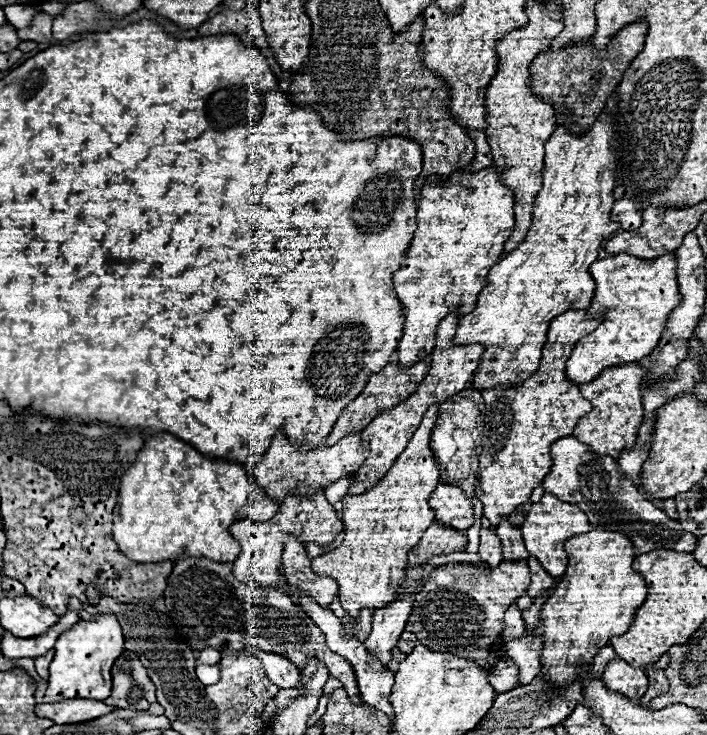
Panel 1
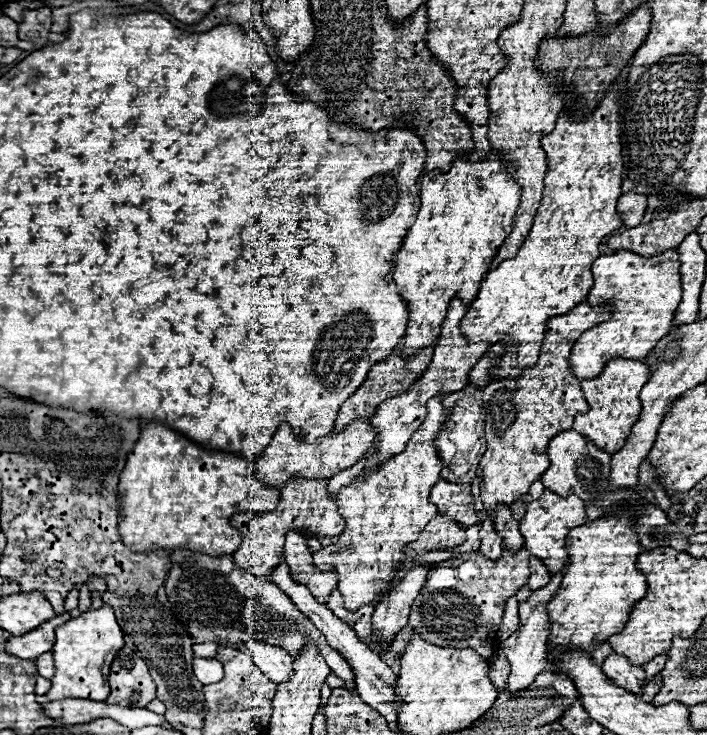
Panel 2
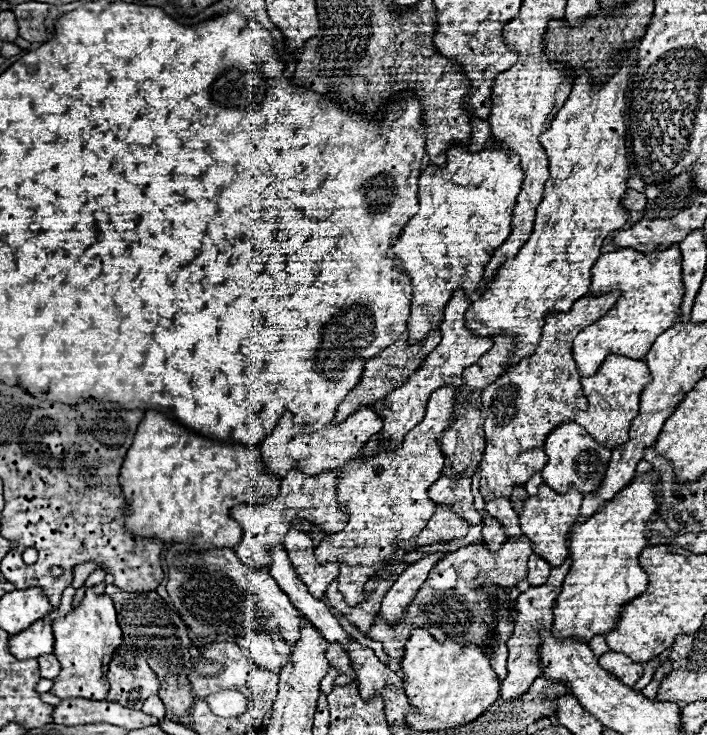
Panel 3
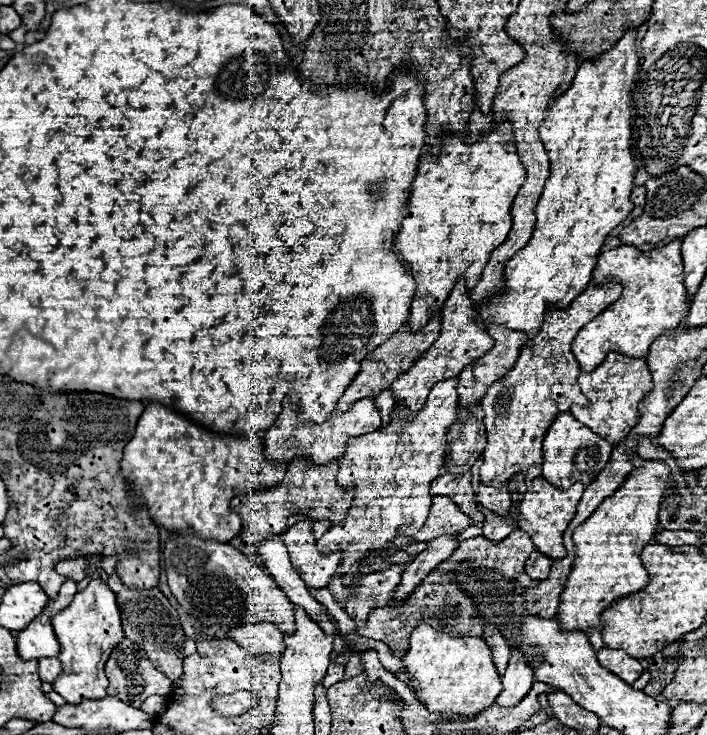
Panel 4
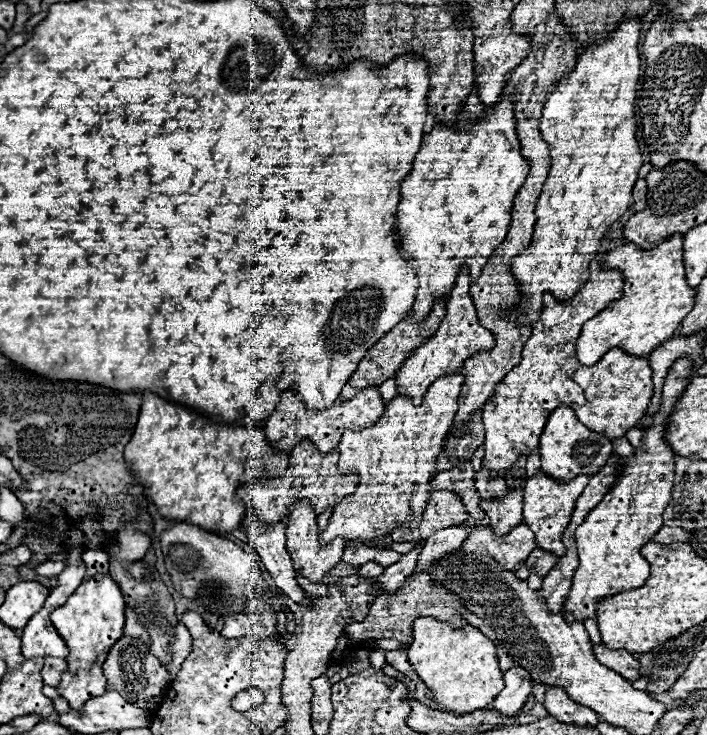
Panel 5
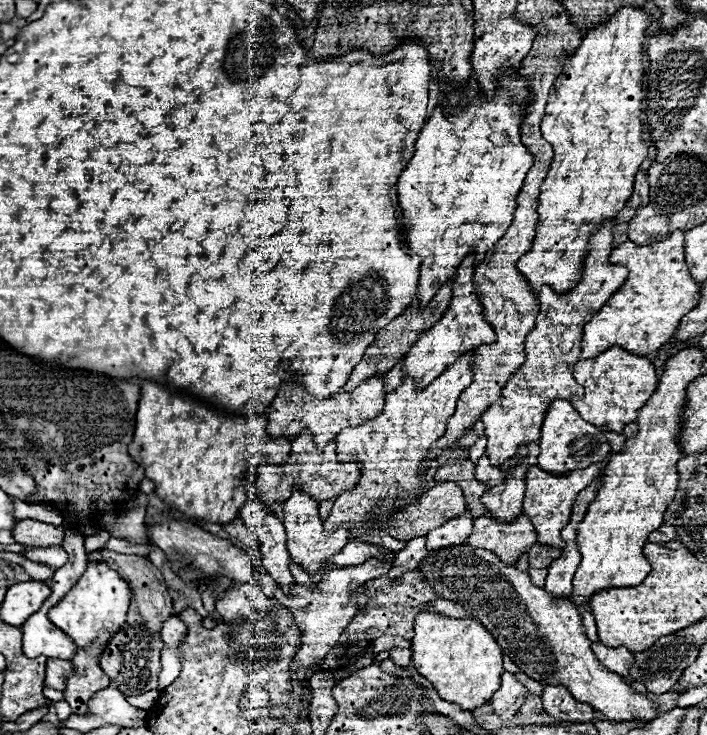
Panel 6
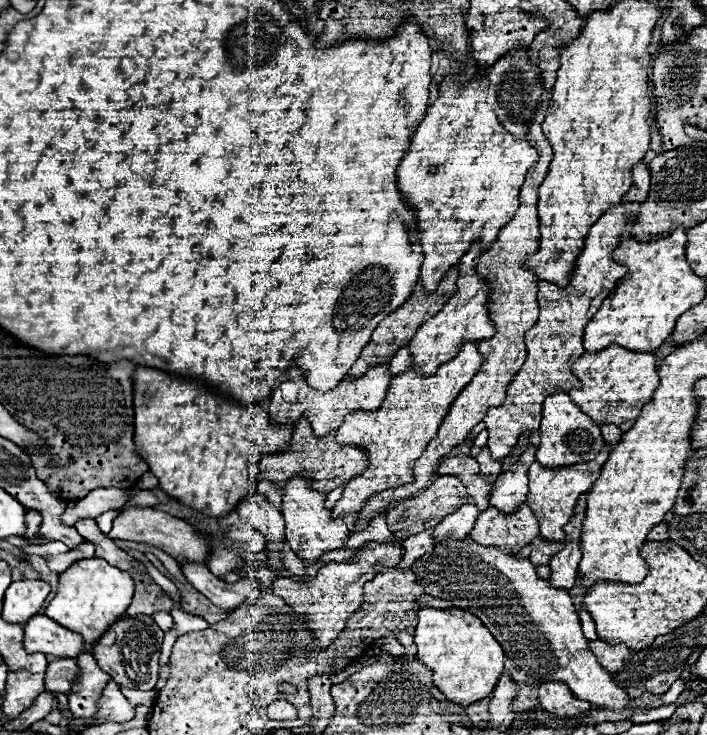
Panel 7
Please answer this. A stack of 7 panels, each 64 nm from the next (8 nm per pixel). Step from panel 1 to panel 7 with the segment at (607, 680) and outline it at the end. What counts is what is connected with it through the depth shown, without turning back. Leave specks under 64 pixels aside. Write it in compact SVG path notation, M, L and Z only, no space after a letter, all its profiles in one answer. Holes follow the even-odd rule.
M592 640L590 642L590 650L596 654L598 662L608 670L608 672L618 672L624 668L624 664L630 660L630 650L626 648L626 644L618 644L618 646L610 646L602 640Z

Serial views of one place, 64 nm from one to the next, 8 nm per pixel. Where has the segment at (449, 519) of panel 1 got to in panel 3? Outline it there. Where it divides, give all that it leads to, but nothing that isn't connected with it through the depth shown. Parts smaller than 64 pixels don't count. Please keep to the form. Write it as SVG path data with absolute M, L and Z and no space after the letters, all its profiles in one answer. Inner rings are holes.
M440 476L428 490L430 500L436 504L448 504L468 524L482 524L482 516L474 510L470 494L470 478L448 478Z

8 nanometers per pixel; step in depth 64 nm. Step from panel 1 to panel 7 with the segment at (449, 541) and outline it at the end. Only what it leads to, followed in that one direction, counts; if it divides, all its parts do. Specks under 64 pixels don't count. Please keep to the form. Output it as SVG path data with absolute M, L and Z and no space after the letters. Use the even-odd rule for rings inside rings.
M440 476L418 498L408 498L386 514L388 530L394 534L396 540L404 540L404 536L414 536L416 532L420 532L424 528L434 528L436 524L440 524L440 520L444 520L444 516L456 512L456 508L460 508L460 504L464 504L466 496L468 496L466 488L462 486L462 482L456 476Z

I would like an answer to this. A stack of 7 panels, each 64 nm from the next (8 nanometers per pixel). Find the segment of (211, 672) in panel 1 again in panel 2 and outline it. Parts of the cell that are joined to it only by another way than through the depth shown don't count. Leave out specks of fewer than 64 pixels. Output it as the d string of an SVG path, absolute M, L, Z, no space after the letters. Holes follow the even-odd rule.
M194 655L193 671L204 685L220 681L224 677L223 665L216 659L203 659Z

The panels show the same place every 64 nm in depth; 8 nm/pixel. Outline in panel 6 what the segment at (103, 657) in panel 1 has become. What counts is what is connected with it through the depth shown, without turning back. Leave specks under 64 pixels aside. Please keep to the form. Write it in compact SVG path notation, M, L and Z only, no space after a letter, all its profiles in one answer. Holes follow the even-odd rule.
M90 562L82 578L76 582L76 586L48 612L48 618L60 630L64 630L64 634L76 644L72 656L74 672L66 678L66 690L64 690L64 700L72 706L74 714L86 714L88 700L110 684L110 678L104 676L100 668L100 652L104 652L104 644L112 640L112 636L120 632L120 628L126 624L128 604L130 604L130 588L118 576L118 572L110 570L106 564Z

